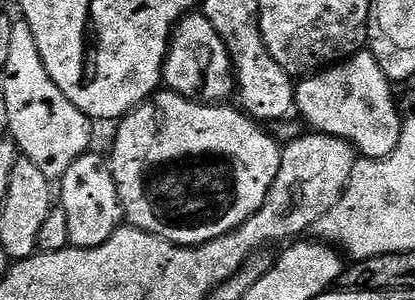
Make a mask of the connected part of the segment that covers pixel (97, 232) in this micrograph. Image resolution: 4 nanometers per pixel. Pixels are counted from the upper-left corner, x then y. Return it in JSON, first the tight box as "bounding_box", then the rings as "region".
{"bounding_box":[57,150,124,248],"region":[[[88,150],[69,170],[65,170],[57,184],[57,200],[69,218],[70,247],[96,248],[109,238],[124,223],[123,203],[117,190],[115,176],[106,155],[98,156],[95,150]]]}

